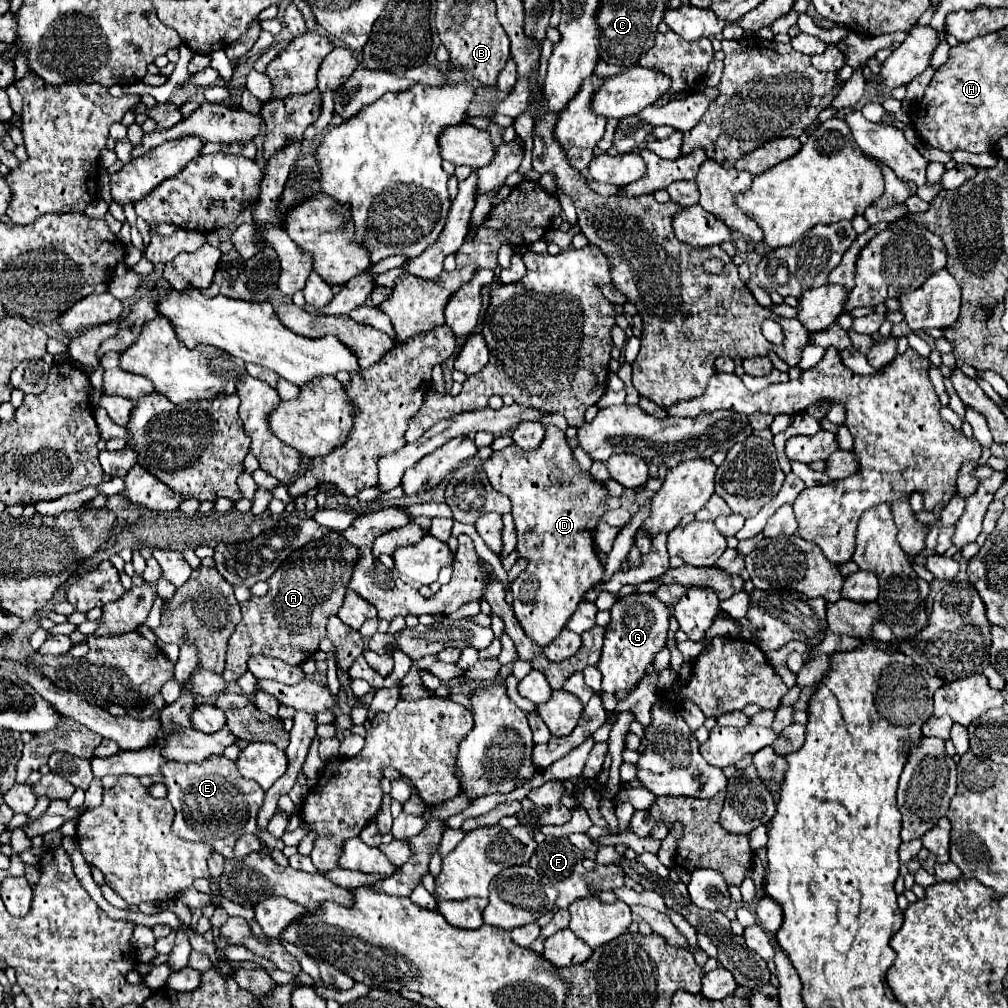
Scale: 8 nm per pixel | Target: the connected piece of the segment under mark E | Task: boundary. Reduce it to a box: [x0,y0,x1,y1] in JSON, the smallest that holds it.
[159,756,285,858]

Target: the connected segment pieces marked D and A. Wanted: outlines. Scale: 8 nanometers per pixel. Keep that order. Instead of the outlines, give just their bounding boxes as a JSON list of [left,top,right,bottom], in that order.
[[481,426,607,648],[223,532,359,682]]

